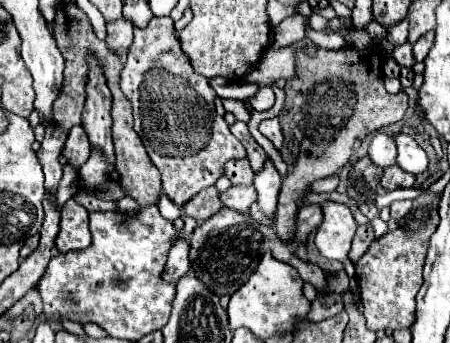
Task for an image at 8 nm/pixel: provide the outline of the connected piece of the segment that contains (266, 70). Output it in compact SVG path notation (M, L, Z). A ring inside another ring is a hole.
M309 38L285 47L284 49L274 50L267 49L262 60L257 67L252 69L243 78L247 83L257 83L259 86L270 86L276 80L283 78L289 80L295 76L295 51L296 49L304 49L310 55L316 53L319 47Z

